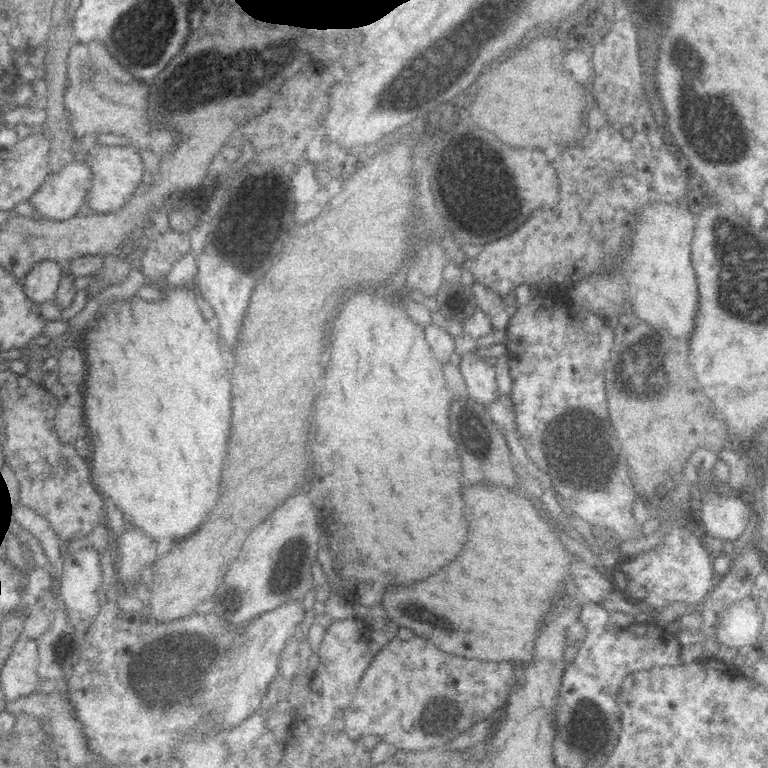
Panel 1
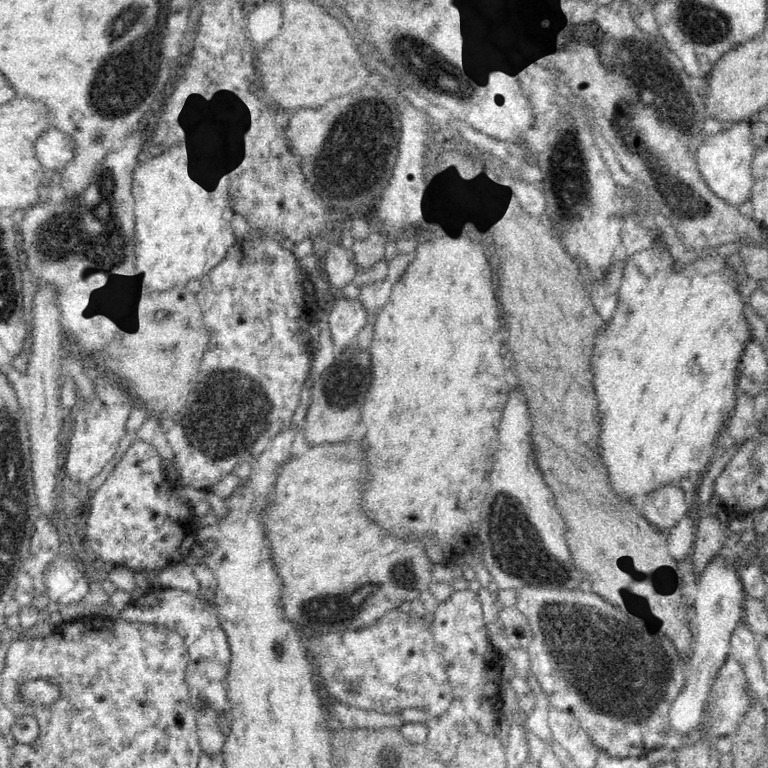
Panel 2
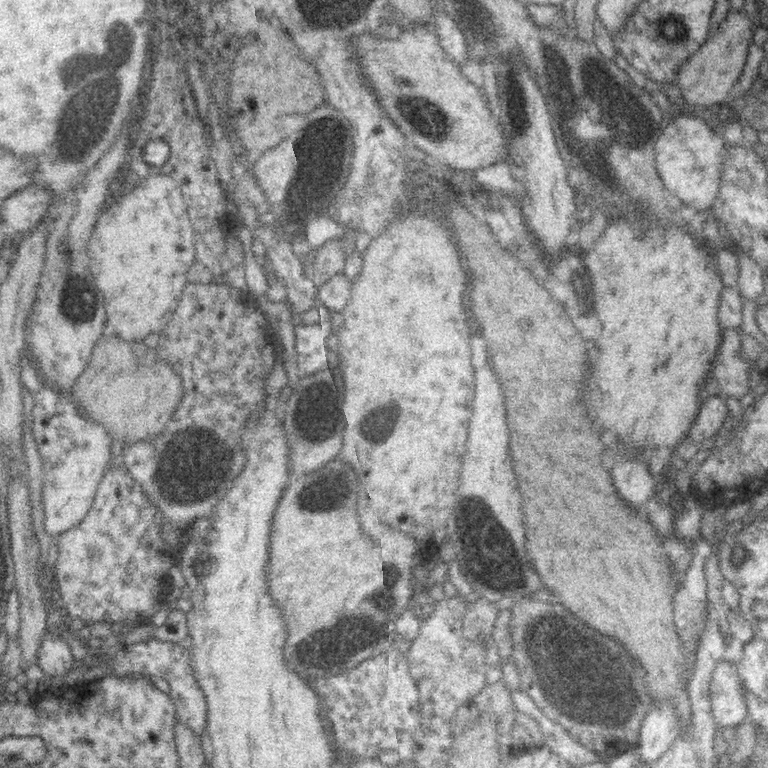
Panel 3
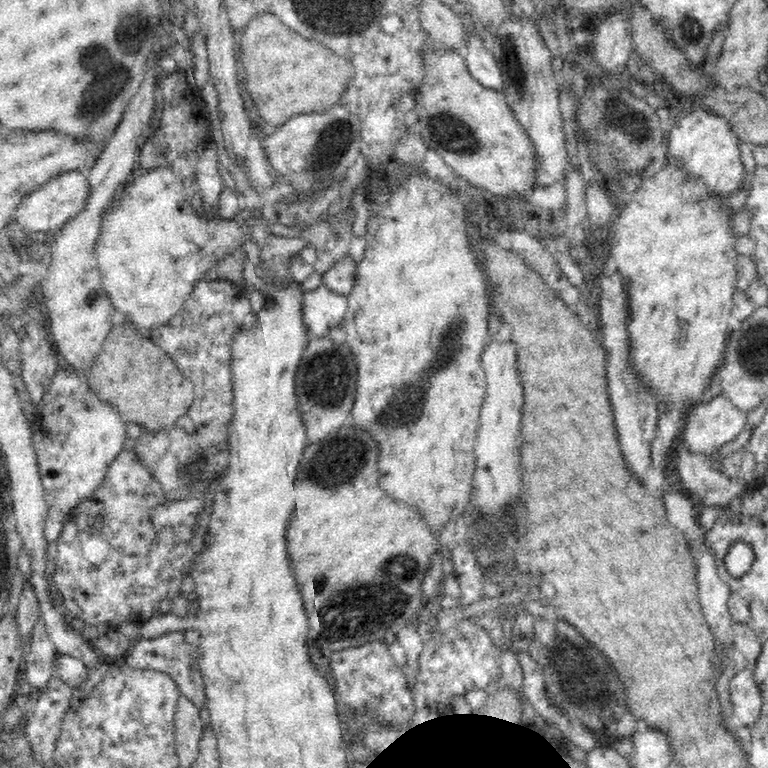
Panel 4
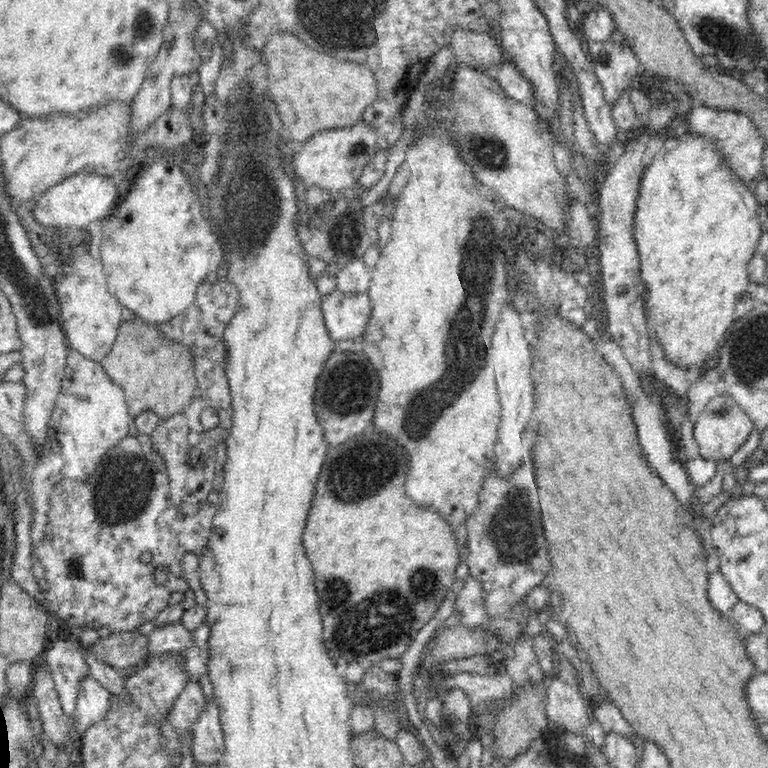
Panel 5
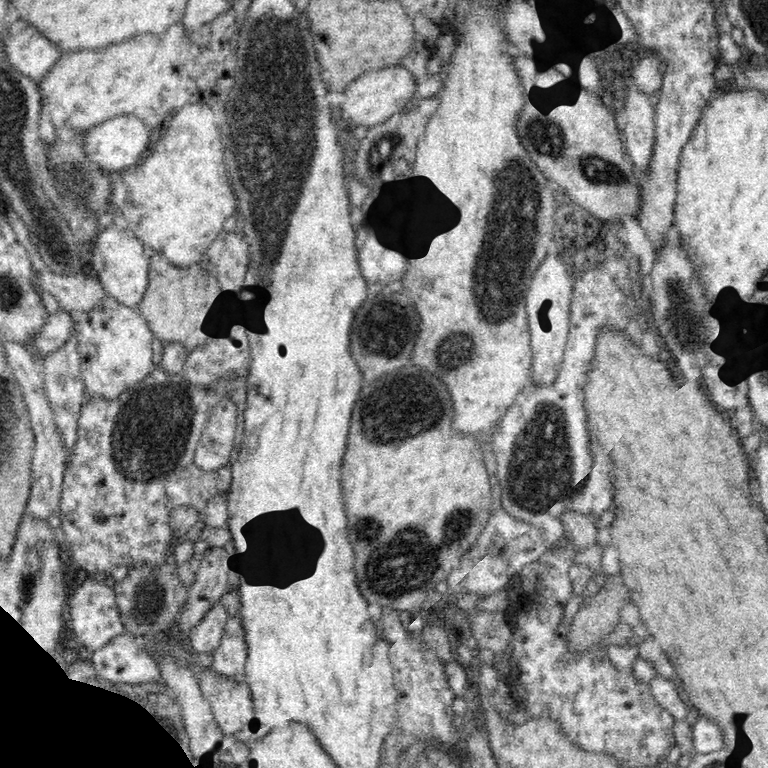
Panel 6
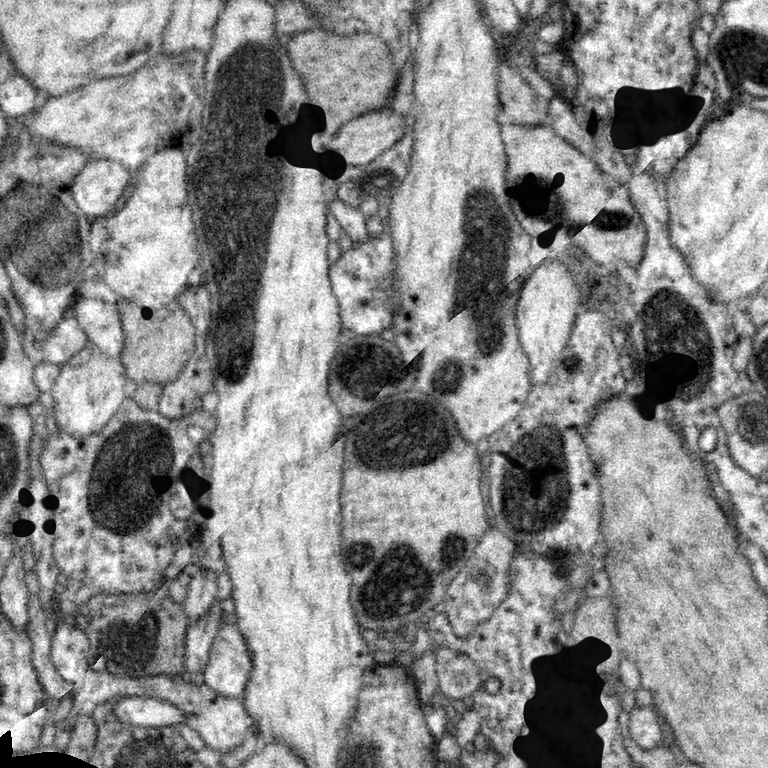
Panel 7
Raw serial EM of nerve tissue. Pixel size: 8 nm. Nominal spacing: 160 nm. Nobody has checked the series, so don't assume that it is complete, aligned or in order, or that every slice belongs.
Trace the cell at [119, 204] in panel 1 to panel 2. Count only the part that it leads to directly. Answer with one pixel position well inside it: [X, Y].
[724, 161]

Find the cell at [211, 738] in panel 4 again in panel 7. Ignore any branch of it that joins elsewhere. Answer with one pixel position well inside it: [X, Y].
[230, 667]

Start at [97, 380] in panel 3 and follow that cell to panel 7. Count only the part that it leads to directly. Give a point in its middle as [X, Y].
[157, 342]

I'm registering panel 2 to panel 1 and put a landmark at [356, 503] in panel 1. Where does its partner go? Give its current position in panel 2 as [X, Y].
[446, 476]

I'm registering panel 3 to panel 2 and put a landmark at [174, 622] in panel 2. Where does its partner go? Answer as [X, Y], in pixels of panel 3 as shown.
[150, 674]

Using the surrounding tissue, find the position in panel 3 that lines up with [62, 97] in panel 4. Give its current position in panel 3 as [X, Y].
[62, 99]

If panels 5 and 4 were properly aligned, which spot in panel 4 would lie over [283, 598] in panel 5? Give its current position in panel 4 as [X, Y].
[282, 597]

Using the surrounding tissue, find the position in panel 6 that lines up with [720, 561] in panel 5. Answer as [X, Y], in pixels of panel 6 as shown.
[764, 520]

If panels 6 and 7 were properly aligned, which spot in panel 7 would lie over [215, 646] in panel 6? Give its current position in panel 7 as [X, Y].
[201, 681]

